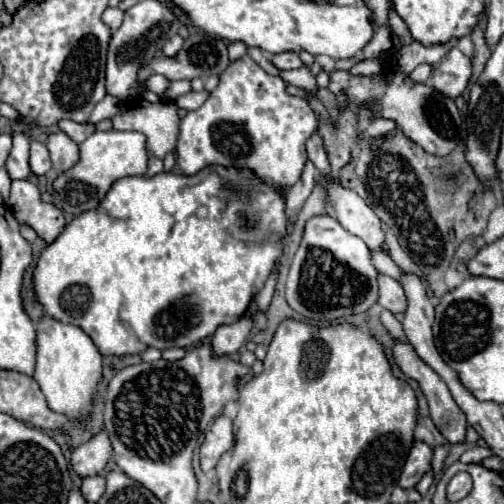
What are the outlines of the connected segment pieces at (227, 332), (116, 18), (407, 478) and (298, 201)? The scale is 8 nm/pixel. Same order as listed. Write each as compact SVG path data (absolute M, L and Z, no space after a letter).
M246 314L244 318L240 318L236 324L230 326L220 326L214 336L212 336L212 354L214 356L234 356L248 340L252 328L252 320L250 314Z
M108 8L108 10L102 14L102 20L104 20L112 30L118 30L118 28L120 28L122 18L124 18L124 12L122 12L120 8Z
M416 440L410 454L408 454L408 460L402 468L398 486L404 490L414 488L420 482L420 478L430 470L430 462L432 462L432 448L424 442Z
M308 160L306 166L304 166L304 172L300 176L300 180L292 186L292 190L286 194L286 212L288 212L288 218L290 222L294 222L296 218L296 212L302 208L302 204L306 202L306 198L310 196L314 184L316 184L316 168L312 166L312 162Z

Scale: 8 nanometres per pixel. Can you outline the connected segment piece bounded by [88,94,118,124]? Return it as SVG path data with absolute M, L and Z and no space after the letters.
M106 94L102 102L96 104L96 108L92 110L92 118L88 118L88 124L98 124L106 118L112 118L118 112L118 98Z

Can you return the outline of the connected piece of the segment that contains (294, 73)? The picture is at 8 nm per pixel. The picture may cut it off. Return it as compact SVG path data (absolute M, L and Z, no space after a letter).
M302 66L298 70L282 70L280 72L280 78L284 78L284 82L292 84L292 86L298 86L298 88L304 88L308 94L316 96L316 80L310 72L310 66Z

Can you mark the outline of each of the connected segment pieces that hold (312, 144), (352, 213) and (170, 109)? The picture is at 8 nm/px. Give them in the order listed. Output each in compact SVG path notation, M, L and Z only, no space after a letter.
M314 132L312 138L306 142L306 152L308 152L308 158L314 162L314 166L318 168L318 172L320 172L324 178L328 178L330 162L328 162L328 158L326 158L326 150L324 150L320 132Z
M338 184L328 186L328 200L334 208L338 222L352 234L360 236L370 250L388 252L386 234L380 226L380 220L372 208L352 190L346 190Z
M136 96L120 104L120 112L112 118L112 122L114 122L114 130L134 130L144 134L148 140L148 152L158 158L164 158L168 152L174 152L176 148L180 118L178 118L178 106L174 102L166 100L166 102L150 104L142 96Z

